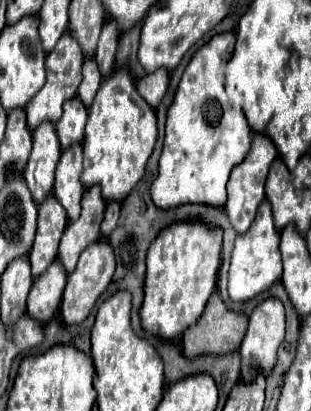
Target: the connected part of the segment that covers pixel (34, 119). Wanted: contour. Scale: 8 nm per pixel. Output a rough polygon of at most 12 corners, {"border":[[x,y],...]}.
{"border":[[68,31],[46,55],[46,83],[24,107],[28,127],[56,123],[82,81]]}

